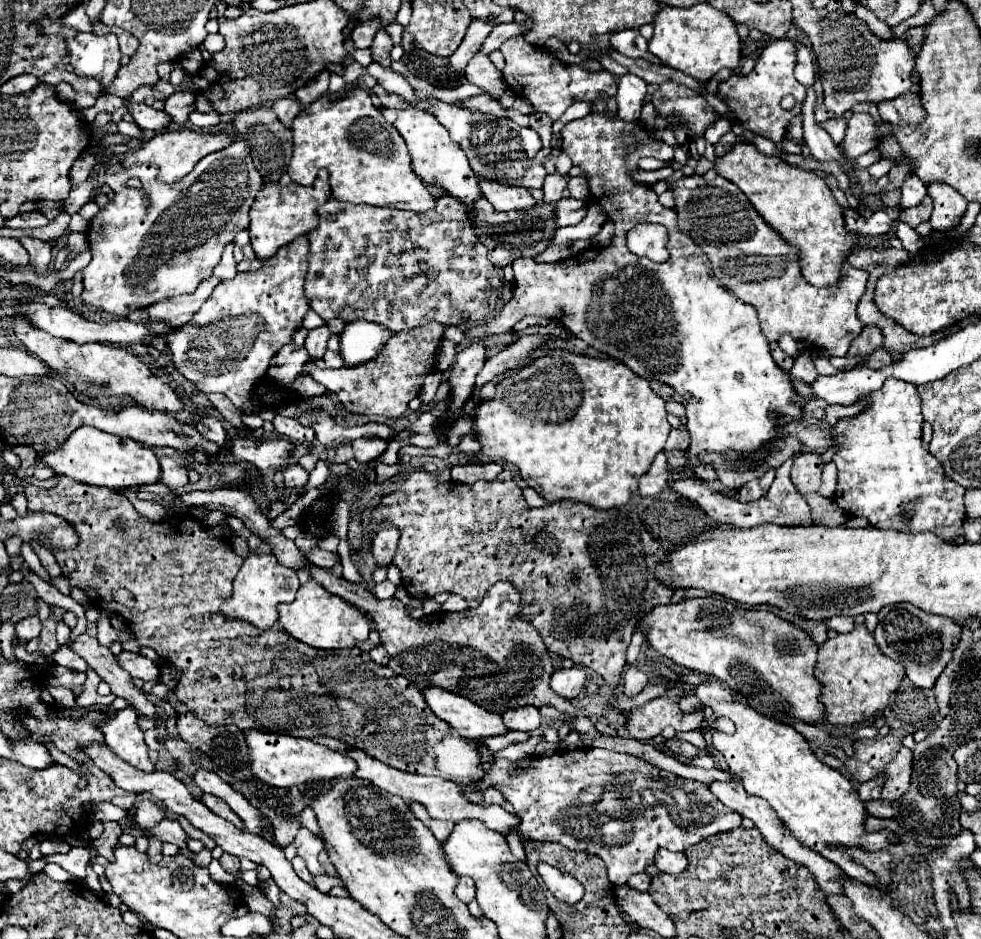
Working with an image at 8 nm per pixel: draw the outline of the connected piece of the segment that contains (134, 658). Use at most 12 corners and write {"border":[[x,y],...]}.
{"border":[[122,652],[118,662],[132,678],[160,680],[160,666],[142,654]]}

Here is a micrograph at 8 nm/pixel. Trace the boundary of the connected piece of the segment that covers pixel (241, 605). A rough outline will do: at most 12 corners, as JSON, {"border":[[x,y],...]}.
{"border":[[250,554],[220,612],[268,630],[296,598],[296,572]]}

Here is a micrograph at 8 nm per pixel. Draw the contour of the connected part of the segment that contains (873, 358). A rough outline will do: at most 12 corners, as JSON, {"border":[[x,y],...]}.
{"border":[[884,348],[868,356],[868,368],[882,368],[892,362]]}

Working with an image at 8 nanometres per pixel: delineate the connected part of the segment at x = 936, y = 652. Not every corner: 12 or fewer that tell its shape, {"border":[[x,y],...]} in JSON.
{"border":[[902,602],[878,612],[876,644],[932,688],[962,626]]}

